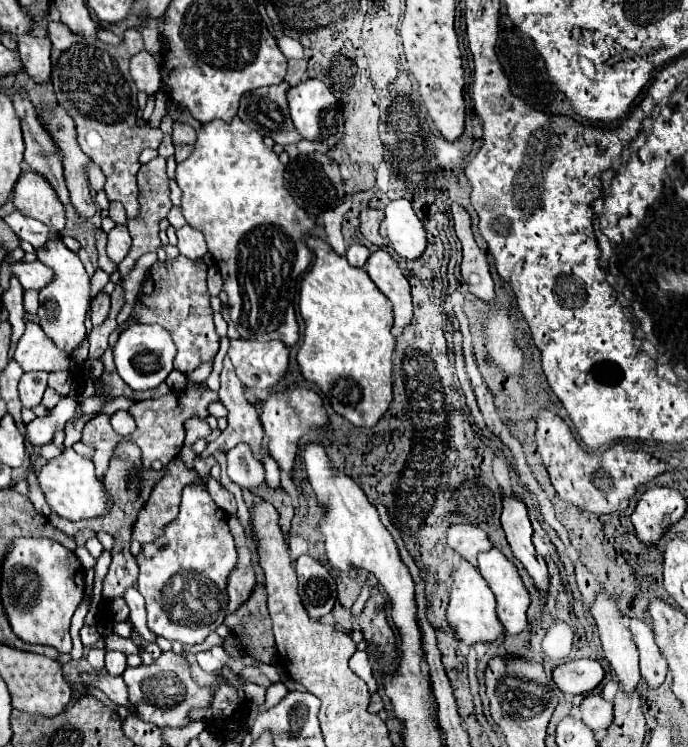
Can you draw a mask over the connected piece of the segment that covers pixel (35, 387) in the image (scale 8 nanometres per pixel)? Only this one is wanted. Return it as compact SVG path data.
M24 373L22 375L20 385L18 385L22 407L32 409L42 401L42 395L46 389L46 379L48 379L48 373Z

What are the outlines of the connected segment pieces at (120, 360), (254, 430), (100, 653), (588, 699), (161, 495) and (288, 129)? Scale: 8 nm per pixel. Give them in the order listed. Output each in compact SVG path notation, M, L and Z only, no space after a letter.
M130 325L118 337L118 343L114 347L114 365L118 375L130 389L146 391L164 383L164 379L172 371L174 355L176 347L166 329L162 329L160 325Z
M226 355L226 357L224 357L224 369L222 369L222 373L220 373L220 391L218 391L218 397L220 397L220 403L228 409L228 427L220 433L220 437L218 437L216 441L208 443L208 447L199 455L200 458L205 459L214 455L214 453L220 451L220 449L226 449L226 451L228 451L228 449L236 447L238 443L248 443L250 449L252 449L252 453L254 453L254 457L256 457L256 459L260 457L260 453L262 453L262 449L264 449L264 447L262 447L264 431L262 431L262 425L260 425L258 409L256 409L256 405L250 405L250 401L246 401L244 391L246 391L246 387L244 387L242 381L236 377L234 367L232 367L232 363L230 363L230 357Z
M90 649L86 653L86 659L92 665L92 669L102 669L104 667L104 653L106 653L104 649Z
M596 693L586 695L580 705L580 711L582 711L582 721L592 731L608 729L612 723L612 701L606 701L602 695Z
M180 457L172 459L166 465L164 477L154 485L146 507L140 511L132 537L138 543L154 541L156 535L162 533L162 527L176 519L182 489L196 483L196 479L200 479L200 475L194 469L188 469Z
M286 81L270 87L254 89L240 99L238 117L262 137L272 137L274 143L290 145L298 143L300 135L296 133L292 119L288 115L286 91L290 85Z

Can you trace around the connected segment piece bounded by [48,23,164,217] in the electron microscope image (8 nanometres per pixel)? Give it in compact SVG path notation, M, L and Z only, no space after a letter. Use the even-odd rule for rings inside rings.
M48 23L52 41L52 83L58 103L72 115L78 131L80 149L104 171L104 191L108 199L120 201L128 217L138 215L138 187L136 173L140 169L138 155L142 149L156 149L164 133L160 127L138 127L136 123L136 93L134 81L130 79L130 57L144 49L142 35L136 29L128 29L122 45L112 47L94 37L74 35L62 23ZM118 121L118 123L100 123Z

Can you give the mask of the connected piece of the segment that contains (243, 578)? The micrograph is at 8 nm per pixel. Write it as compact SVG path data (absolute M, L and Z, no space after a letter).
M228 515L228 527L234 535L236 541L236 551L238 551L238 567L230 573L228 579L228 607L230 611L236 611L252 593L256 585L256 573L252 567L252 551L248 545L248 533L240 525L236 515Z

